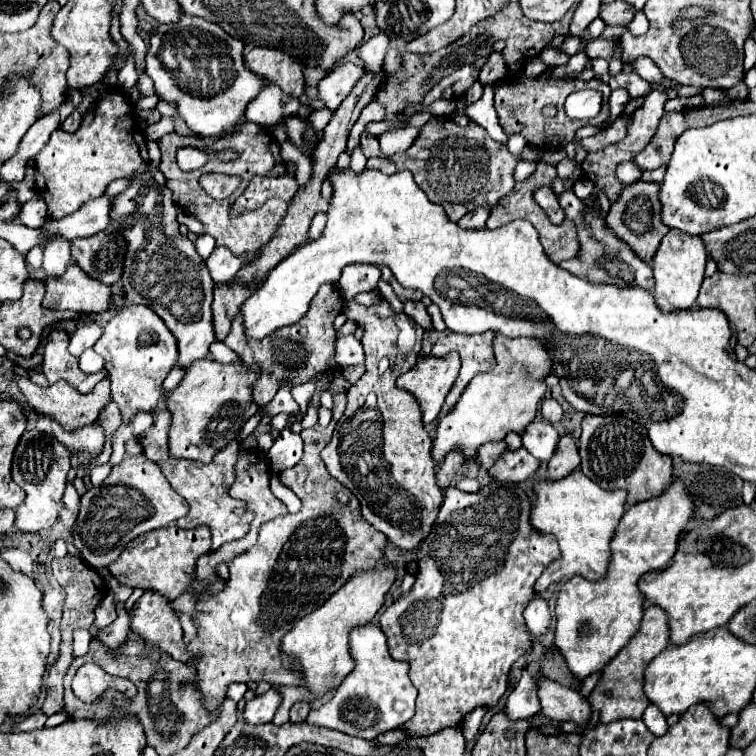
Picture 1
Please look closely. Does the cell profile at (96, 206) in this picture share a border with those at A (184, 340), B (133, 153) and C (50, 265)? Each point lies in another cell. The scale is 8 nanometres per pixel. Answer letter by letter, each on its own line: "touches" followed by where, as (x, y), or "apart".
A: touches (109, 211)
B: touches (76, 210)
C: touches (58, 236)

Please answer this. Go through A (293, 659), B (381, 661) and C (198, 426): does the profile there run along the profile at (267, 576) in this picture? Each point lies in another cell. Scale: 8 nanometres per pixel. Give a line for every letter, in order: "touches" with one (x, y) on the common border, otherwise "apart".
A: touches (307, 614)
B: apart
C: apart

